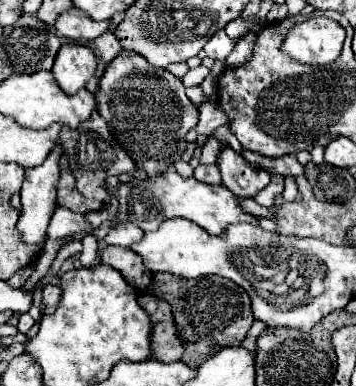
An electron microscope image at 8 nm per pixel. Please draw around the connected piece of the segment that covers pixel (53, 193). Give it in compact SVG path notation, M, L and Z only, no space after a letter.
M55 147L55 151L51 151L51 155L45 159L43 165L33 167L33 169L25 169L25 181L23 187L19 191L21 195L21 217L17 221L17 231L21 233L23 243L27 245L43 245L47 241L47 225L51 221L51 215L57 207L57 179L59 179L59 161L61 155L61 147Z

